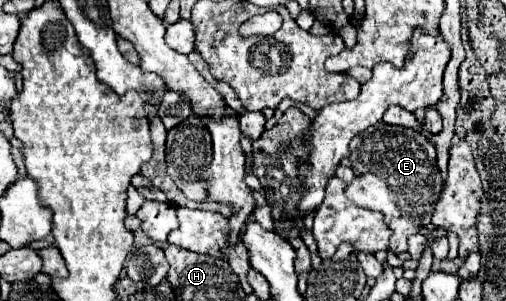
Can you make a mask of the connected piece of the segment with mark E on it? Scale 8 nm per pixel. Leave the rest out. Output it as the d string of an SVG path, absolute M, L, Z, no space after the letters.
M377 122L359 132L351 140L349 150L355 178L345 188L345 196L355 206L379 210L385 216L387 226L393 230L389 250L395 254L405 252L407 238L431 222L433 208L443 192L435 146L419 130Z

